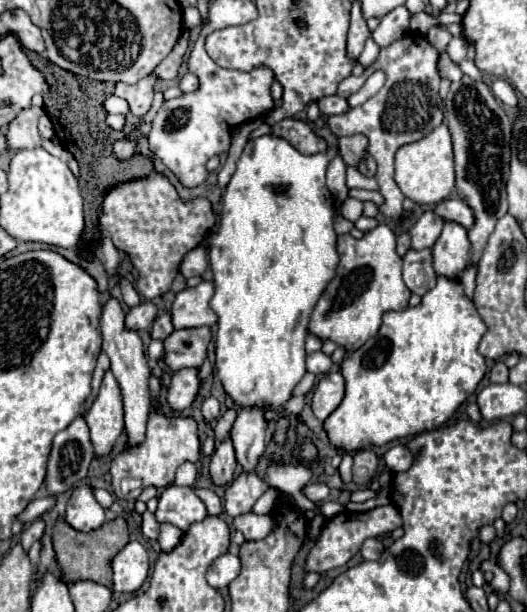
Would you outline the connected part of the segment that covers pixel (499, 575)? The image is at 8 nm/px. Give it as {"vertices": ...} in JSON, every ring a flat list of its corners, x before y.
{"vertices":[[489,559,487,562,481,564,481,570,483,572,490,571,493,573,493,579,490,582,490,586,494,592,505,595,510,587,510,578,508,574,497,564,496,560]]}

